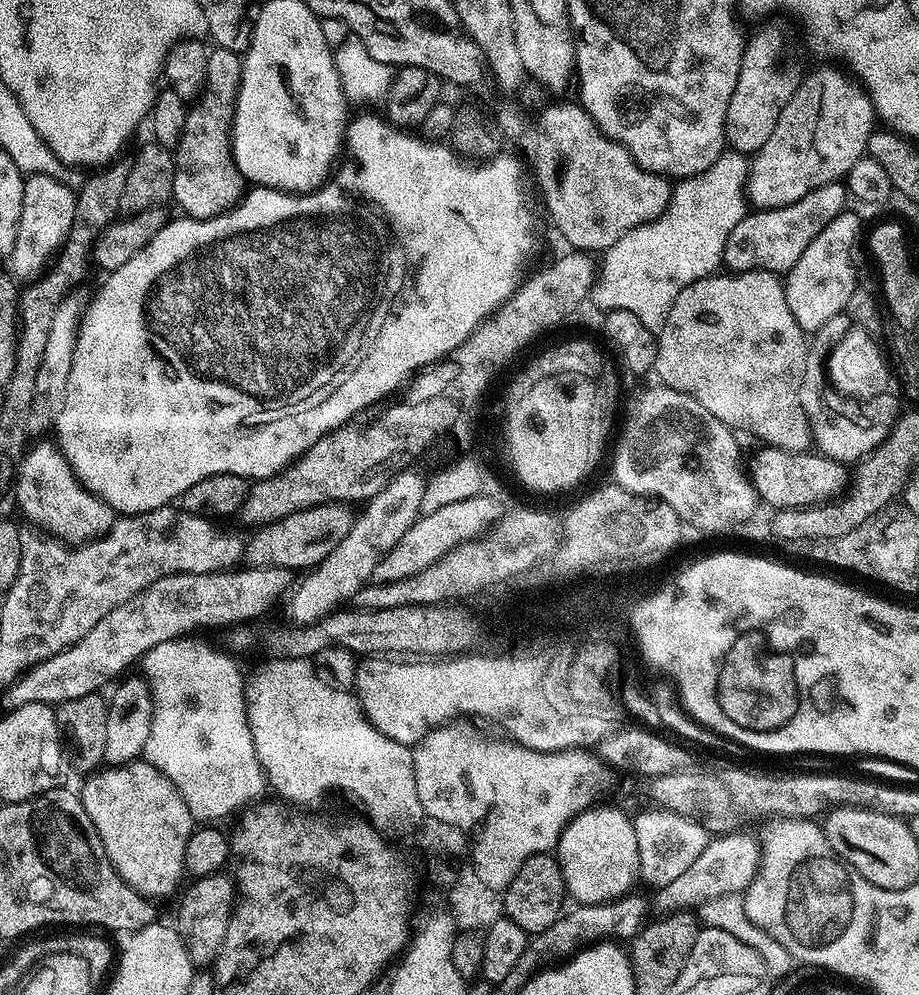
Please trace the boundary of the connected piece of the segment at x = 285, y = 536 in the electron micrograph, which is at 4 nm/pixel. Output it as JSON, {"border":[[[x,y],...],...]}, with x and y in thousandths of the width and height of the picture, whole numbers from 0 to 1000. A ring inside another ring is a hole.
{"border":[[[378,506],[347,507],[333,513],[324,513],[311,521],[301,523],[282,532],[283,537],[270,549],[271,566],[276,569],[300,569],[338,573],[350,566],[372,541],[376,541],[383,532],[385,515]],[[322,559],[322,563],[321,563]]]}

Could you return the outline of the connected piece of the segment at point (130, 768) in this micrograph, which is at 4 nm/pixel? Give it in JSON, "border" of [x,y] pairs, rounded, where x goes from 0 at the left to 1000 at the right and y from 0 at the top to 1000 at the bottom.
{"border":[[[152,762],[137,768],[110,771],[92,784],[96,785],[85,792],[87,805],[111,842],[122,871],[128,874],[134,884],[162,903],[183,901],[192,891],[195,893],[196,883],[202,880],[200,863],[203,846],[211,835],[211,825],[198,798],[194,798],[190,790],[166,768]]]}

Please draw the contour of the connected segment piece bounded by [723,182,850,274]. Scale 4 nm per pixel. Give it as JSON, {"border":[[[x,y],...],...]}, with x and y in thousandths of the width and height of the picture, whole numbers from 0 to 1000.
{"border":[[[917,184],[900,185],[890,191],[879,193],[868,203],[854,209],[829,209],[815,212],[799,227],[790,243],[787,268],[803,273],[838,273],[856,275],[873,259],[873,251],[894,235],[894,231],[913,213],[919,212],[918,205],[925,201],[925,194]]]}

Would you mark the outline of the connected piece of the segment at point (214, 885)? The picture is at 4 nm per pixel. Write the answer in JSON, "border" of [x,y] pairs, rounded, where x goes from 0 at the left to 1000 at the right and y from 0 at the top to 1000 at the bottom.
{"border":[[[240,874],[227,880],[210,883],[210,888],[205,893],[199,893],[200,906],[192,917],[189,932],[200,945],[200,950],[205,952],[210,970],[230,970],[242,955],[242,947],[246,943],[246,935],[250,931],[255,910],[259,905],[257,885],[246,877],[247,875]]]}

